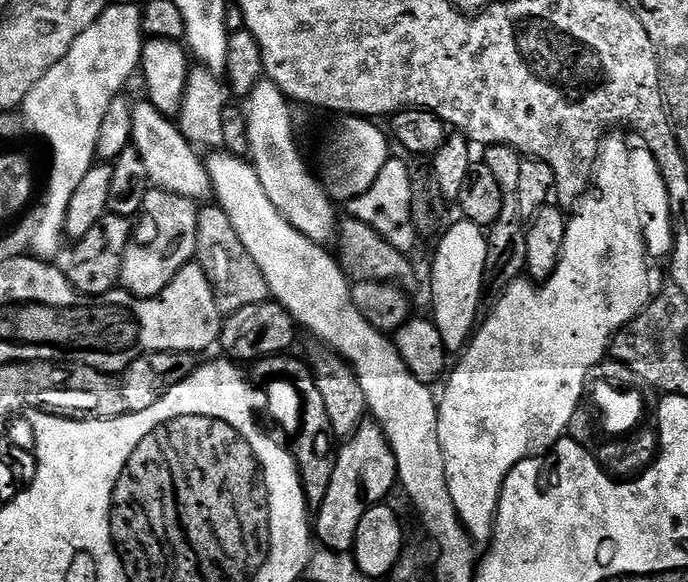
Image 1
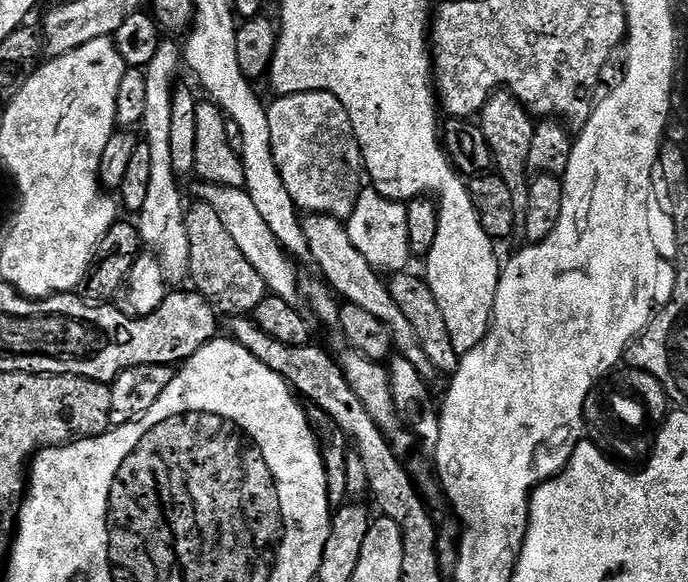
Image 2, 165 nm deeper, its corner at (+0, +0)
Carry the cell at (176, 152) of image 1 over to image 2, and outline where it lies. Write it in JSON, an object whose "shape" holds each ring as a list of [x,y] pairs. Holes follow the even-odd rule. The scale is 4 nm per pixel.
{"shape":[[[205,182],[197,183],[197,201],[208,204],[222,218],[222,226],[226,226],[230,238],[234,238],[234,243],[238,245],[238,250],[246,254],[246,260],[254,270],[260,274],[264,280],[265,287],[271,295],[276,295],[287,305],[301,309],[304,303],[304,294],[298,286],[297,261],[293,259],[284,247],[274,238],[270,226],[266,226],[266,221],[262,219],[262,214],[255,208],[254,201],[250,199],[250,194],[241,188],[227,188],[224,185],[216,185]]]}

